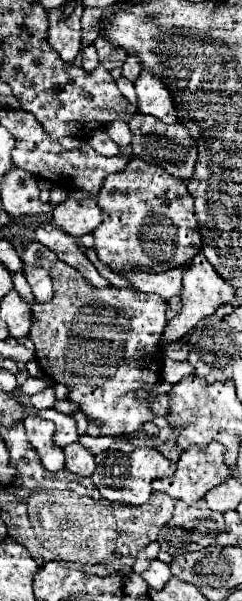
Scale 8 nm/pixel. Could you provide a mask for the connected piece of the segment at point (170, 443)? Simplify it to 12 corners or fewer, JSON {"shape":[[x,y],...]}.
{"shape":[[175,437],[157,447],[167,459],[177,461],[179,449]]}

